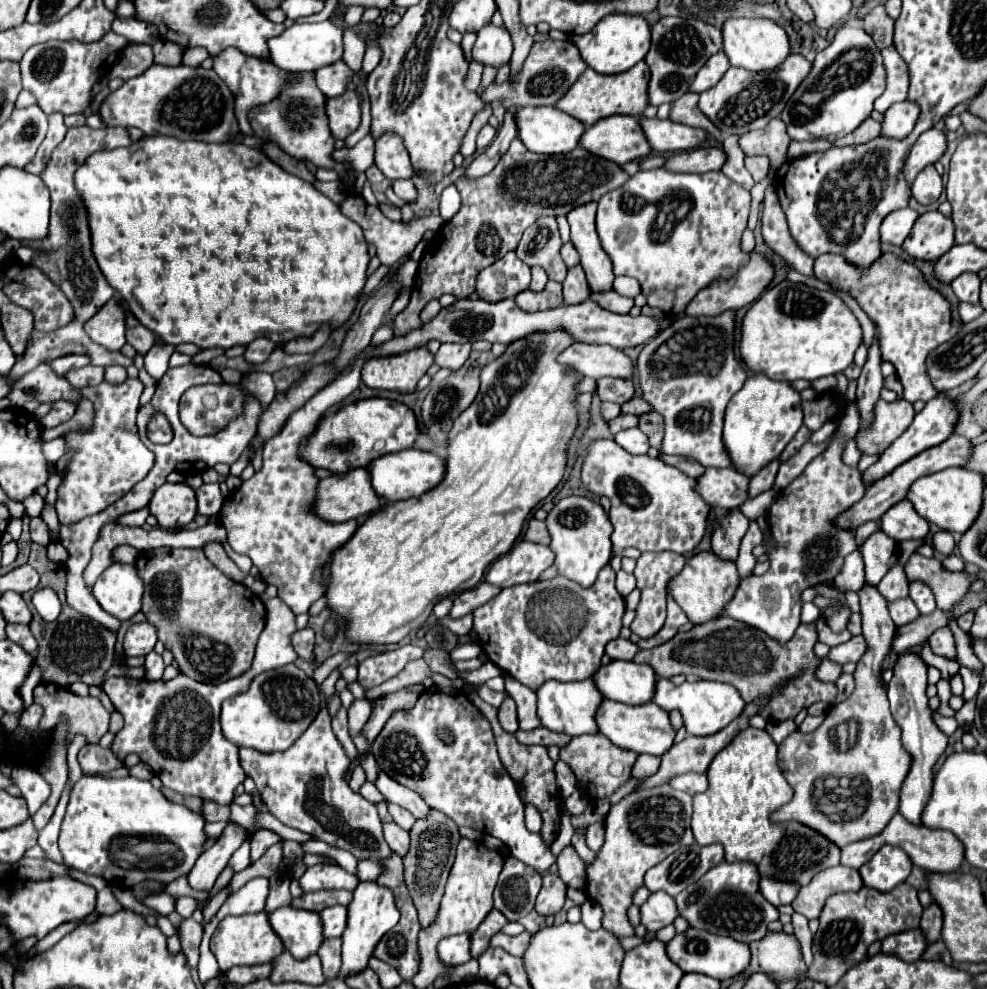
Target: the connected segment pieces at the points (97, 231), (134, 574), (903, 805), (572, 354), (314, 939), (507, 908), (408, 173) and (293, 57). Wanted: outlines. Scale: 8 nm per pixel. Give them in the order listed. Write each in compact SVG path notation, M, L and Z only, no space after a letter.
M146 136L128 148L100 150L90 154L86 162L74 174L74 186L80 194L92 238L92 254L106 276L108 284L118 290L128 310L140 320L142 326L152 330L168 344L192 342L198 348L232 348L238 344L250 344L258 336L268 336L274 342L288 342L298 336L312 336L322 322L330 322L332 328L346 322L356 306L356 298L366 284L366 268L370 262L368 246L362 236L362 228L346 218L338 204L318 192L310 182L288 174L274 164L264 152L248 148L238 142L208 144L196 140L178 140L174 136Z
M134 564L108 566L92 588L98 604L118 620L132 618L142 606L142 580Z
M916 652L900 654L892 668L894 676L888 682L888 700L892 708L892 716L896 724L902 728L902 744L912 756L910 772L900 790L900 806L898 814L902 814L912 824L922 824L922 810L926 808L926 800L930 800L934 786L934 764L948 748L948 736L934 724L934 712L928 706L926 696L926 662Z
M574 342L558 356L558 362L594 380L600 380L604 376L630 378L634 368L632 360L622 350L606 344L598 346L598 344Z
M292 906L278 908L270 916L274 932L282 938L284 948L296 958L308 958L318 952L322 938L322 920L320 914L308 910L294 910Z
M506 856L504 870L494 890L494 908L500 910L508 922L516 922L534 910L540 886L542 876L534 868L518 862L514 856Z
M384 134L376 140L376 162L374 162L388 180L398 178L416 178L418 172L412 168L404 144L396 134Z
M314 22L314 24L294 24L284 30L284 34L268 40L270 62L286 72L314 72L326 64L332 64L342 58L342 30L332 22Z

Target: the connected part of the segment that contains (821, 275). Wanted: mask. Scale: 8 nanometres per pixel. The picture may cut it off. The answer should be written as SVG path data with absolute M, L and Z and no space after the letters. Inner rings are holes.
M822 254L814 260L814 274L818 280L828 282L836 288L854 292L858 290L858 304L864 312L878 322L880 334L880 348L882 358L892 362L896 374L904 386L904 400L932 400L938 396L934 390L928 374L926 374L926 356L938 344L950 340L961 328L950 324L950 304L932 290L926 280L922 278L920 270L894 254L882 254L876 260L876 266L868 270L856 270L838 254Z

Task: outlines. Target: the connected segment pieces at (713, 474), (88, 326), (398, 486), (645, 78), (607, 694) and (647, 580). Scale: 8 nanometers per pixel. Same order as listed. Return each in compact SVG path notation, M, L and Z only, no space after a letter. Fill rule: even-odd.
M706 468L706 472L696 478L696 490L712 508L726 510L726 508L742 506L748 500L748 494L746 494L748 478L732 468Z
M110 298L90 320L86 320L84 330L92 342L118 352L126 344L124 310L118 306L118 300Z
M402 450L402 452L394 452L394 454L386 454L378 460L374 460L370 464L370 476L372 476L372 486L376 490L376 494L384 500L406 500L412 496L422 496L426 490L432 490L434 486L438 486L438 482L442 482L442 476L446 474L446 466L444 466L444 458L436 456L432 452L424 452L424 450Z
M638 62L638 66L632 66L630 70L616 74L616 76L602 76L596 70L586 68L586 72L578 78L578 82L566 92L566 96L556 104L556 108L564 110L566 114L578 118L580 122L586 122L586 126L596 124L598 120L614 114L632 114L640 116L648 108L648 96L646 86L650 82L650 70L646 62Z
M612 660L602 666L592 680L604 698L616 700L622 704L646 704L654 698L654 682L658 676L650 670L650 666L642 666L636 662Z
M642 552L642 556L636 560L634 576L638 580L638 590L642 592L642 598L640 598L640 604L636 608L636 618L630 628L640 638L650 638L662 628L666 620L666 584L674 574L682 570L684 562L686 562L684 556L674 554L674 552Z

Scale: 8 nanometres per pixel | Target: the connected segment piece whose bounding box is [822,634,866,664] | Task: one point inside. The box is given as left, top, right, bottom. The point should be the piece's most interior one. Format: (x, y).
(850, 651)

